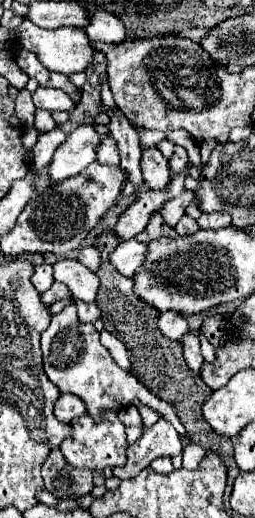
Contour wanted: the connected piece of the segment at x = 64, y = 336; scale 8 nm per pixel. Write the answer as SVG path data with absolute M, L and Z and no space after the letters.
M75 302L65 306L59 314L51 316L51 324L41 334L41 350L43 350L43 368L47 378L59 388L63 394L75 394L79 396L91 418L99 418L105 410L123 410L133 400L145 402L145 406L153 406L165 420L169 420L173 426L181 424L173 406L169 406L165 400L151 394L133 372L125 372L115 364L109 350L99 342L99 332L93 324L85 324L77 318Z

